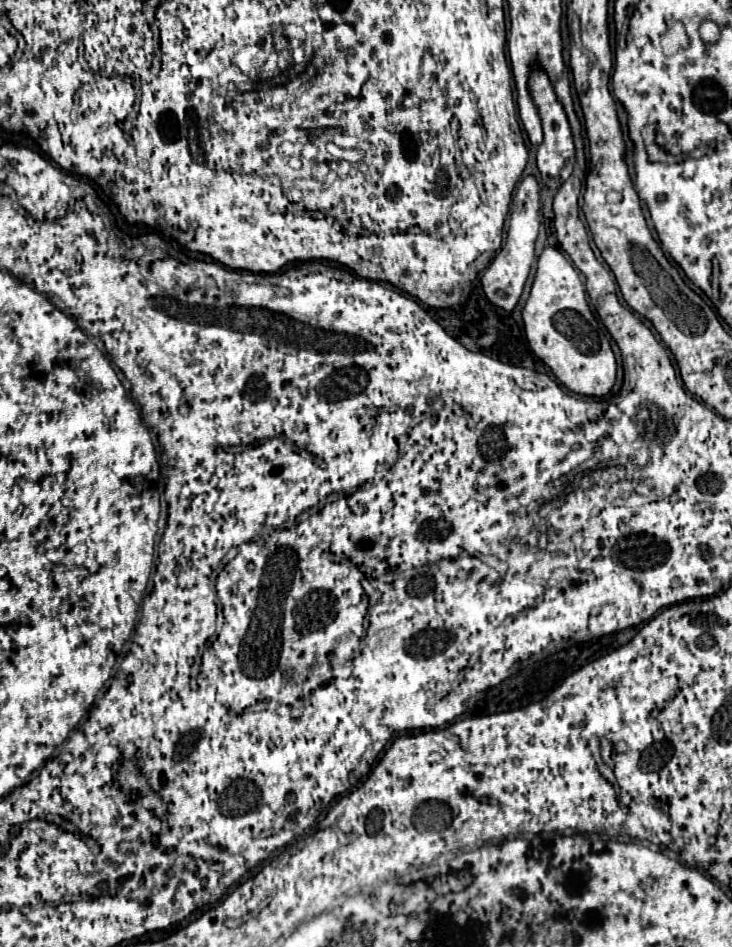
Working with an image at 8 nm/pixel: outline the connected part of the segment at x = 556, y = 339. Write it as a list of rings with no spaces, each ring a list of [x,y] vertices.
[[[547,246],[539,256],[531,296],[523,308],[523,322],[531,350],[553,370],[565,388],[593,398],[611,392],[617,380],[615,354],[607,334],[603,334],[603,328],[593,318],[577,270],[557,248]]]

